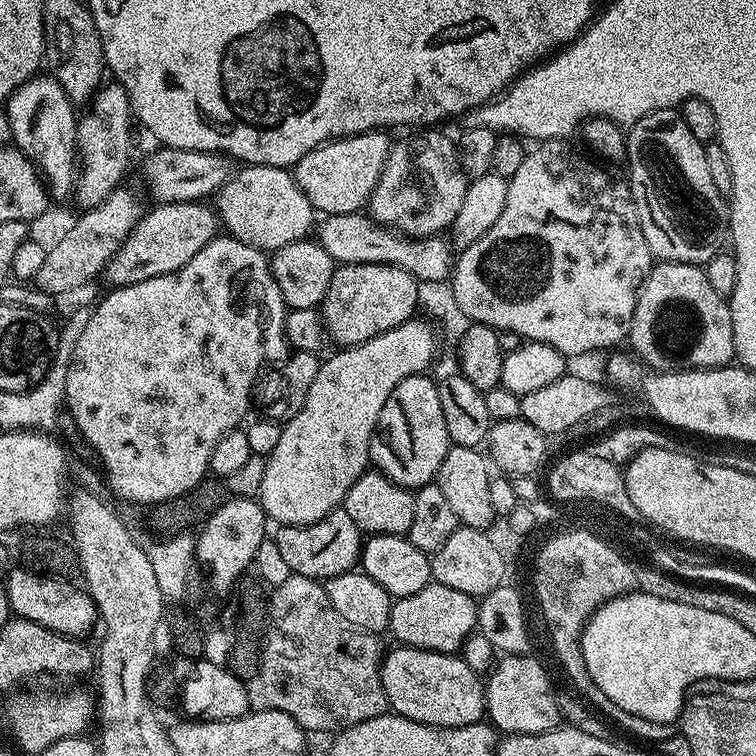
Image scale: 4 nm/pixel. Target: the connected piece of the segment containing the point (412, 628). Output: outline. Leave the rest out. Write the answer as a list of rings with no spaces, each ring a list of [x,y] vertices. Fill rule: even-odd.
[[[433,582],[418,590],[418,594],[401,596],[393,603],[388,628],[400,639],[397,641],[401,645],[456,654],[463,649],[465,640],[477,631],[477,607],[477,601],[462,594],[462,590],[450,590],[450,586]]]

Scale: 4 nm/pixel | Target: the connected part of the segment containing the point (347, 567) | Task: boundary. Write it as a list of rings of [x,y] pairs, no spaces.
[[[342,506],[313,524],[285,524],[275,530],[274,539],[289,573],[327,582],[338,574],[353,571],[360,563],[362,533]]]

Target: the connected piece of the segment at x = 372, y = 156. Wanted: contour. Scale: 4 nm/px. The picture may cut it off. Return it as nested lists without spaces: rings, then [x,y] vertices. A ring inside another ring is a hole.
[[[384,130],[342,136],[311,148],[294,166],[296,185],[306,194],[317,213],[333,216],[361,211],[378,186],[390,147],[389,133]]]

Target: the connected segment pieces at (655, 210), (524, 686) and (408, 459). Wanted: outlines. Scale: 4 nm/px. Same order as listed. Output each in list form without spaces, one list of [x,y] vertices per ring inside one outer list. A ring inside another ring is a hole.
[[[663,108],[657,112],[646,114],[646,118],[642,118],[637,124],[633,124],[627,129],[626,139],[628,141],[628,154],[626,157],[628,176],[626,175],[626,180],[632,189],[632,197],[638,210],[638,222],[642,226],[642,234],[646,234],[646,242],[650,246],[653,257],[660,262],[678,262],[679,264],[703,266],[710,258],[714,258],[716,252],[725,247],[726,237],[729,235],[726,200],[718,190],[718,186],[714,186],[714,177],[710,175],[710,165],[706,163],[704,144],[698,138],[694,138],[694,134],[690,134],[690,126],[686,126],[686,122],[680,117],[679,111],[670,108]]]
[[[504,654],[497,659],[484,680],[484,707],[487,719],[492,719],[491,727],[501,728],[501,733],[504,734],[549,732],[562,720],[557,693],[552,693],[552,680],[548,677],[547,670],[532,657],[532,654]]]
[[[428,374],[411,376],[394,386],[394,394],[386,398],[386,406],[382,406],[382,414],[378,414],[368,451],[371,463],[379,471],[409,490],[435,481],[442,458],[446,458],[450,447],[442,402],[438,402],[437,381],[430,377]]]

